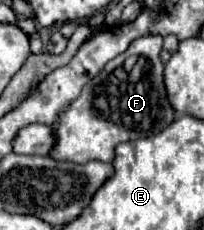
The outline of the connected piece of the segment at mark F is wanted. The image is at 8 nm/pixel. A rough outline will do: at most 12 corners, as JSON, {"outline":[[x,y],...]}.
{"outline":[[145,34],[61,110],[57,162],[111,162],[175,120]]}

